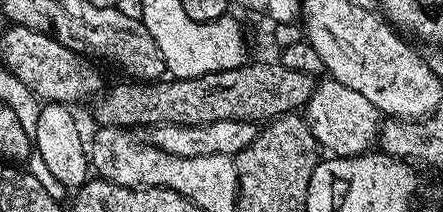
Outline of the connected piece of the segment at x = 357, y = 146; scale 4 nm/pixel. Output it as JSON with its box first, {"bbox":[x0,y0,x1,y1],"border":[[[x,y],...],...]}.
{"bbox":[304,77,380,157],"border":[[[329,77],[323,78],[315,86],[304,108],[304,118],[319,148],[326,150],[327,147],[330,150],[327,152],[334,157],[367,154],[380,135],[380,113],[372,101],[356,93],[356,89],[348,89],[348,85],[340,85],[340,81]]]}

